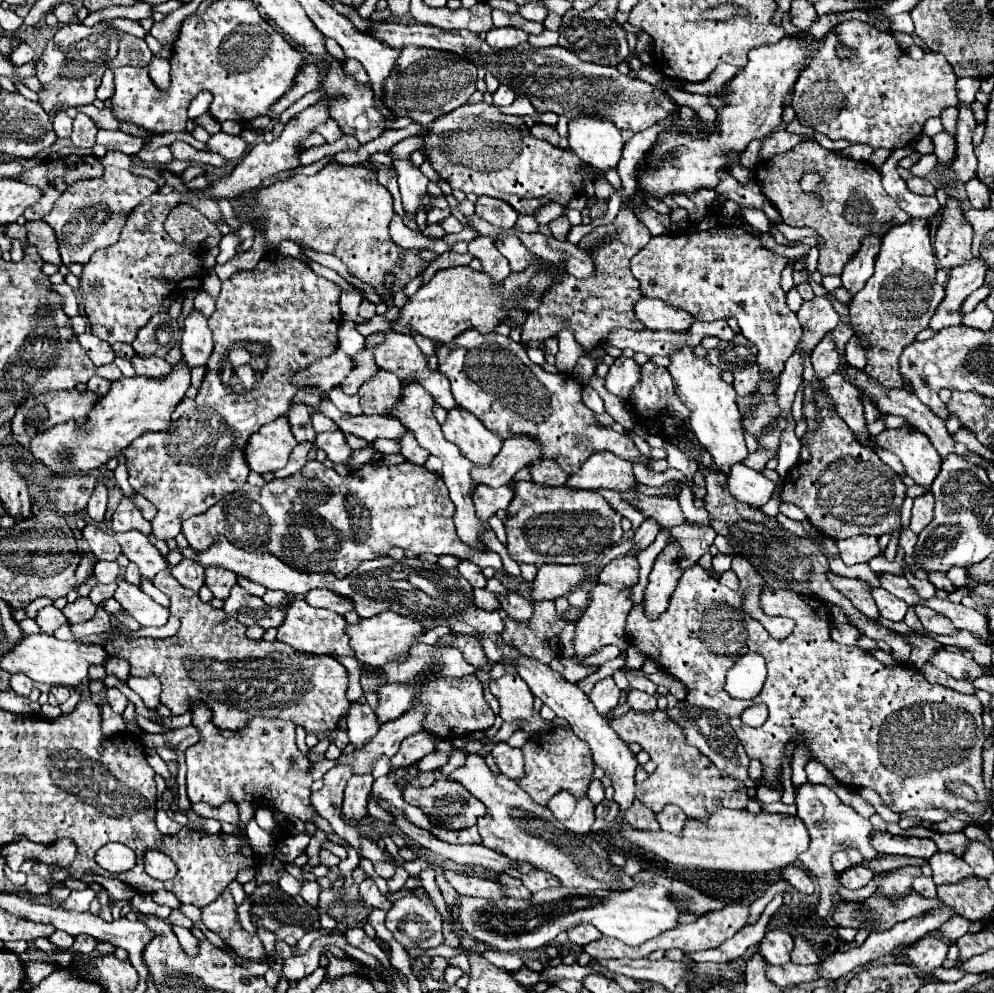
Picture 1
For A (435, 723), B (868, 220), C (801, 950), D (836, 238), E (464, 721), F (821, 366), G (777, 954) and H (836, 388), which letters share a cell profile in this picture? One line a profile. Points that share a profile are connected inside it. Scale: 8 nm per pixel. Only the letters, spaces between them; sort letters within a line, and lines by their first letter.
A E
B D
C
F
G
H

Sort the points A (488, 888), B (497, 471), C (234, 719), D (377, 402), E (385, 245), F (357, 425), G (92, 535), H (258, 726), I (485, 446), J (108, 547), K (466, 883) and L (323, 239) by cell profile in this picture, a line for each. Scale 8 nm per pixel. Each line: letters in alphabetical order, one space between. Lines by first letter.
A K
B
C
D
E L
F
G J
H
I

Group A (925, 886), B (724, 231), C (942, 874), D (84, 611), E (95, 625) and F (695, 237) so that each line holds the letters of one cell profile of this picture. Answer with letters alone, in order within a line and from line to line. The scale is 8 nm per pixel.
A
B F
C
D
E

